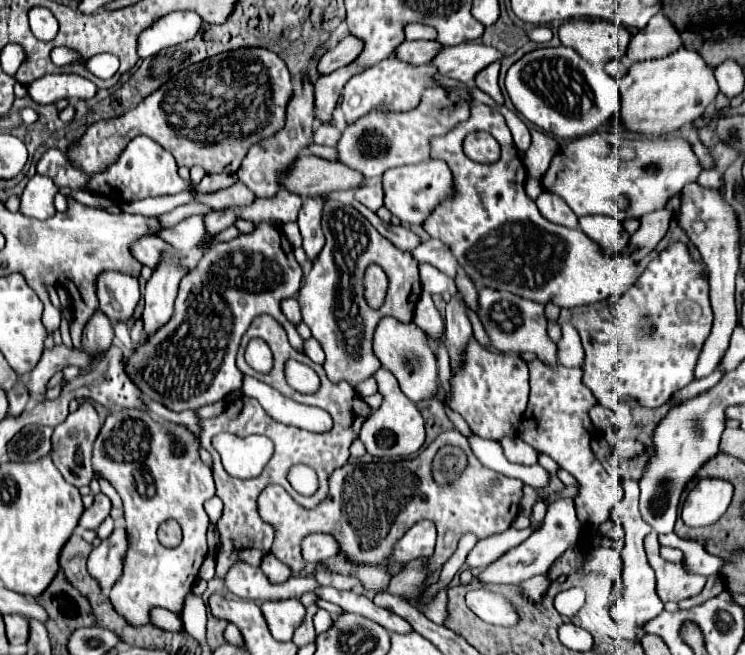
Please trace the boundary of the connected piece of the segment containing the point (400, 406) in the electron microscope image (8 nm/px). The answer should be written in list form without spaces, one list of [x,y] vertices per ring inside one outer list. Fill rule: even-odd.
[[[387,368],[377,370],[375,380],[379,384],[379,392],[383,394],[383,404],[363,422],[359,440],[365,444],[367,452],[375,458],[405,458],[405,456],[415,454],[423,446],[423,440],[425,440],[425,428],[423,428],[423,418],[421,418],[419,410],[415,408],[413,402],[409,402],[409,398],[405,398],[401,394],[397,378]],[[381,434],[389,434],[393,438],[393,442],[389,446],[381,446],[379,444]]]

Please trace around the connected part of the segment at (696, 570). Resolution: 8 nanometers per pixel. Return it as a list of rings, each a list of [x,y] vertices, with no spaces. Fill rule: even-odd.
[[[667,534],[661,536],[661,546],[671,546],[679,548],[683,552],[683,568],[689,574],[699,574],[699,576],[713,576],[721,568],[721,560],[705,552],[705,546],[697,542],[695,538],[679,538],[677,534]]]

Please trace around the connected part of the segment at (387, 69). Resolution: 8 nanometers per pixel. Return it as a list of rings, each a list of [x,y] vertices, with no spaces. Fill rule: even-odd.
[[[387,58],[381,64],[365,70],[357,78],[349,80],[343,88],[343,100],[341,110],[345,114],[345,122],[355,122],[357,118],[365,116],[373,106],[385,106],[389,110],[405,112],[417,106],[421,98],[421,90],[431,88],[431,76],[435,74],[433,66],[409,66],[407,62],[401,62],[397,58]]]

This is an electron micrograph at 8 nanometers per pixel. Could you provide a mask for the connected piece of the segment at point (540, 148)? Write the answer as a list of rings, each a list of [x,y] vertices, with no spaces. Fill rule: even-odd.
[[[531,128],[531,146],[525,152],[525,166],[531,178],[541,178],[547,172],[557,148],[559,144],[555,142],[555,138]]]

